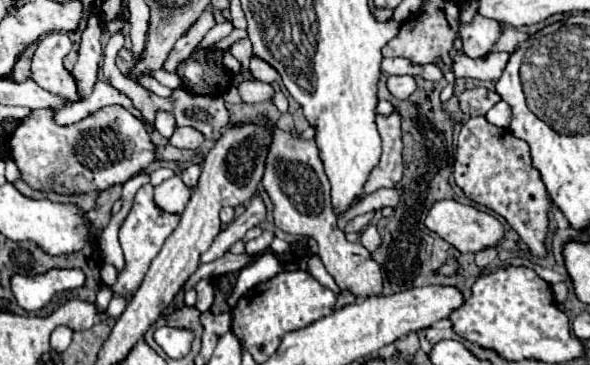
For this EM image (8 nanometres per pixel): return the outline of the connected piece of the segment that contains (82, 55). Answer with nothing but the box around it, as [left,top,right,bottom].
[71,17,103,99]

